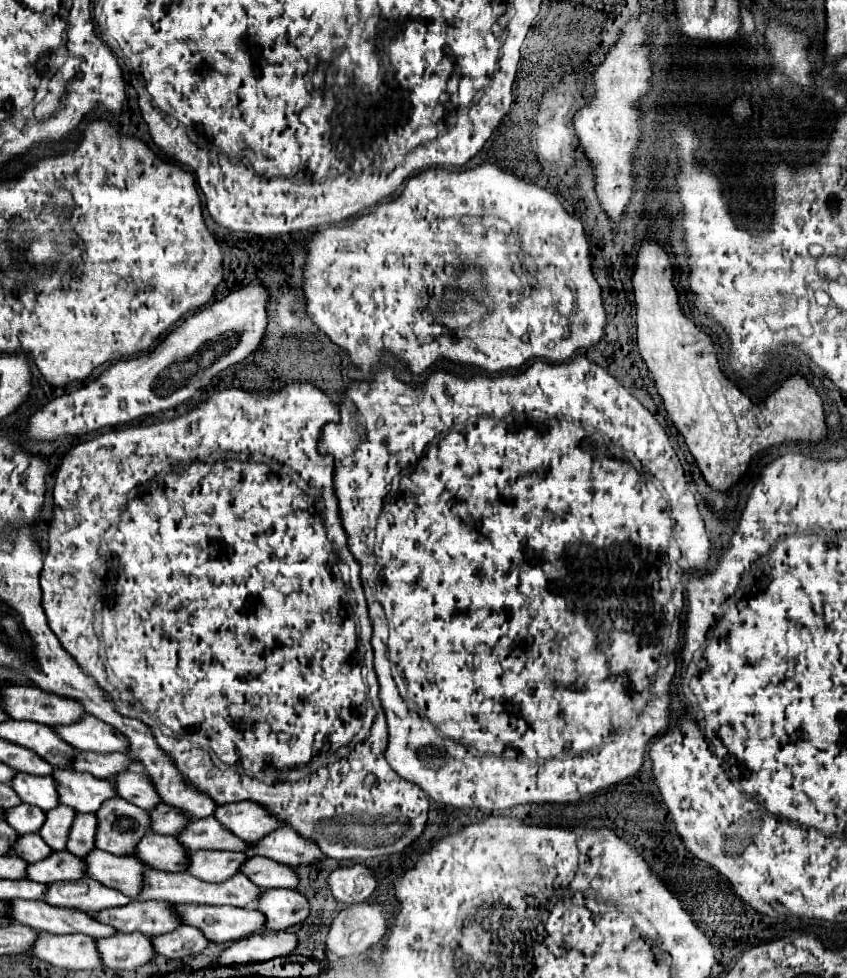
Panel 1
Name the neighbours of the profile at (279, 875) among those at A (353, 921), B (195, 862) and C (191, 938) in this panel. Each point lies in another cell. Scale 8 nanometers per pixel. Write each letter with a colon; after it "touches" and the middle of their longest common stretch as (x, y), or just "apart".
A: apart
B: touches (241, 864)
C: apart

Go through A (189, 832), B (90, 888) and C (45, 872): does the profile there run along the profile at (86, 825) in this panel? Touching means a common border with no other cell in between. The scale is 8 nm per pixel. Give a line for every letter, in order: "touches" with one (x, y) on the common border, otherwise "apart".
A: apart
B: apart
C: touches (73, 854)

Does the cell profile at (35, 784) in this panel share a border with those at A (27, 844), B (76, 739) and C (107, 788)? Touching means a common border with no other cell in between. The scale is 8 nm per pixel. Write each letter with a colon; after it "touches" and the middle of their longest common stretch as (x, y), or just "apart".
A: apart
B: apart
C: touches (56, 787)

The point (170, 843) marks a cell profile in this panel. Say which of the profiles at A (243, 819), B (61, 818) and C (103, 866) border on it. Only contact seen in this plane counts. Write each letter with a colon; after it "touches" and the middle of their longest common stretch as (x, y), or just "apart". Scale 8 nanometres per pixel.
A: apart
B: apart
C: touches (139, 860)

